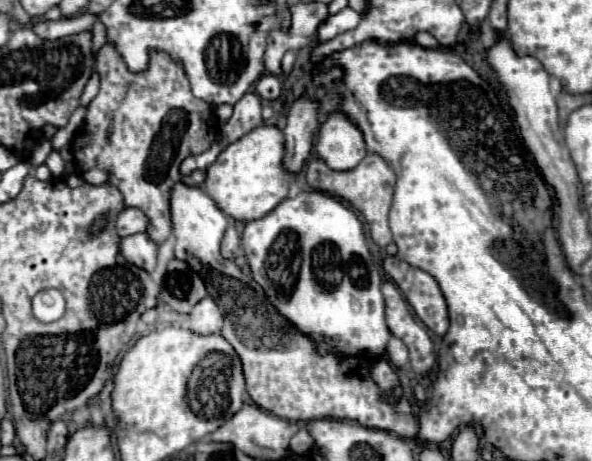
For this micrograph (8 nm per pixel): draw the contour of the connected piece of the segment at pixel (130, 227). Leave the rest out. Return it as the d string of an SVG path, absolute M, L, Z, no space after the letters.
M125 208L117 218L117 234L129 236L147 230L147 216L139 208Z

